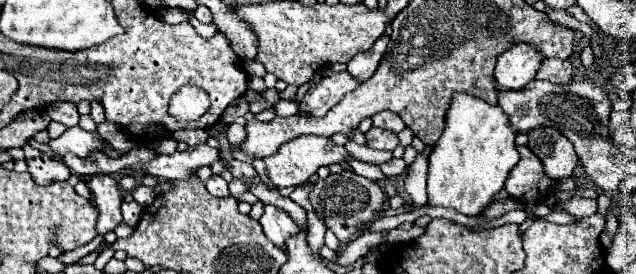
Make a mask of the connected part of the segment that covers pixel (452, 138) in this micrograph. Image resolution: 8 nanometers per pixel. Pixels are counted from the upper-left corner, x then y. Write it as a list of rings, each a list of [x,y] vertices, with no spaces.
[[[456,94],[456,98],[452,98],[446,110],[446,128],[430,154],[428,202],[432,206],[454,208],[468,216],[480,214],[480,210],[486,204],[490,204],[492,196],[504,188],[510,170],[518,164],[518,150],[514,138],[516,138],[516,130],[510,126],[510,120],[500,110],[500,106],[492,106],[482,98],[472,98],[470,94]]]

